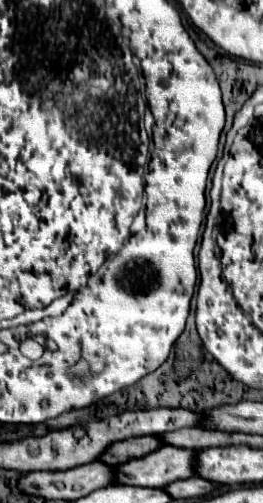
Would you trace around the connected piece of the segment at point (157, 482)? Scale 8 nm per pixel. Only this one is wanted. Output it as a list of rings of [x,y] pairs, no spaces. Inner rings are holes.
[[[164,445],[148,457],[116,465],[116,481],[120,485],[138,487],[164,487],[178,479],[188,479],[194,475],[194,453],[192,449],[178,449]]]

